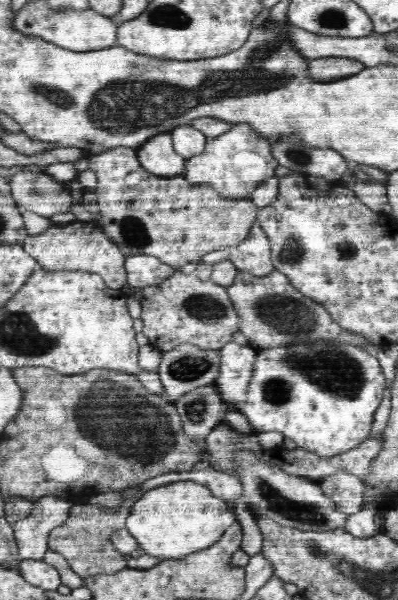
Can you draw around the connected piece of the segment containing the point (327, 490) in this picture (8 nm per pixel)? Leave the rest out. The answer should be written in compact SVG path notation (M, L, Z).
M339 469L339 472L323 477L319 491L341 514L349 516L364 508L363 480L357 478L356 474L349 473L347 469Z

